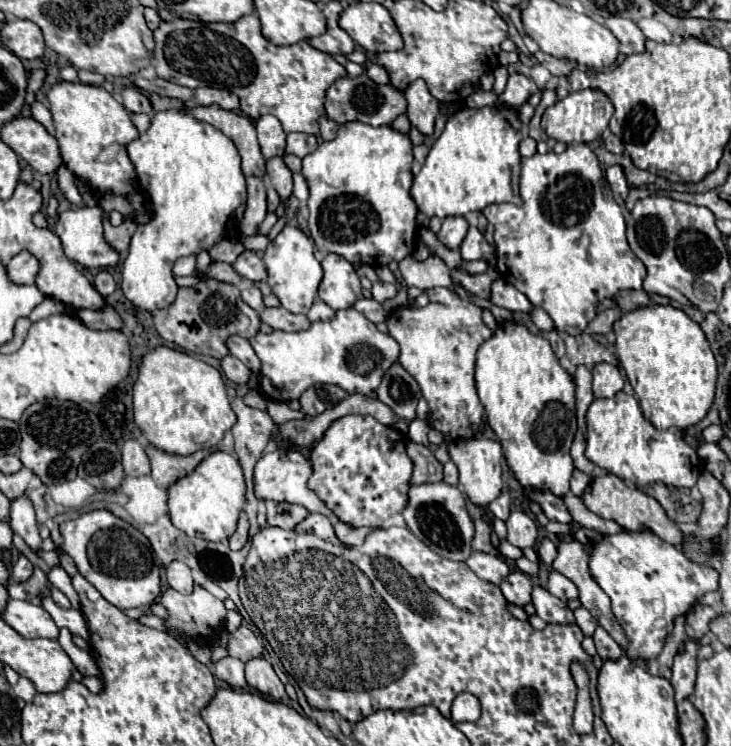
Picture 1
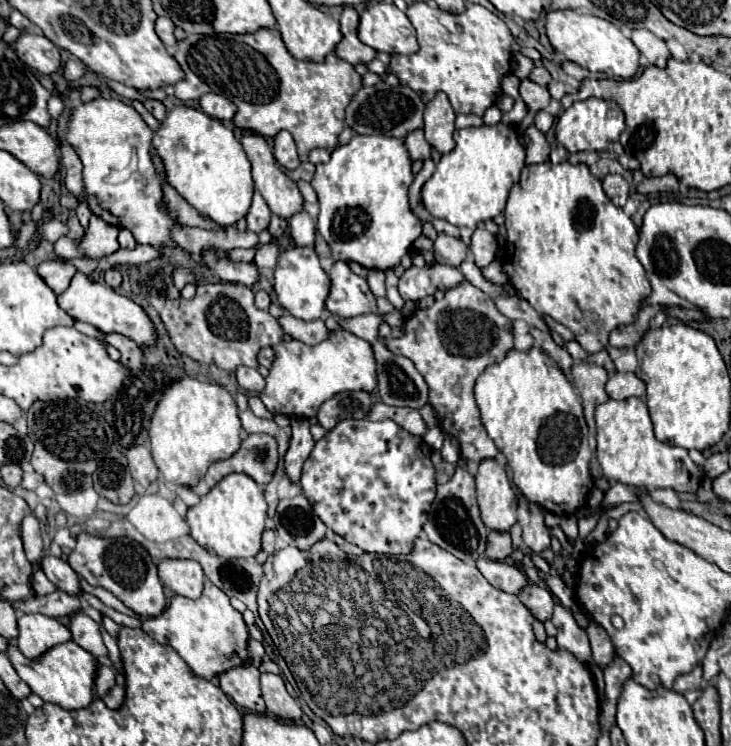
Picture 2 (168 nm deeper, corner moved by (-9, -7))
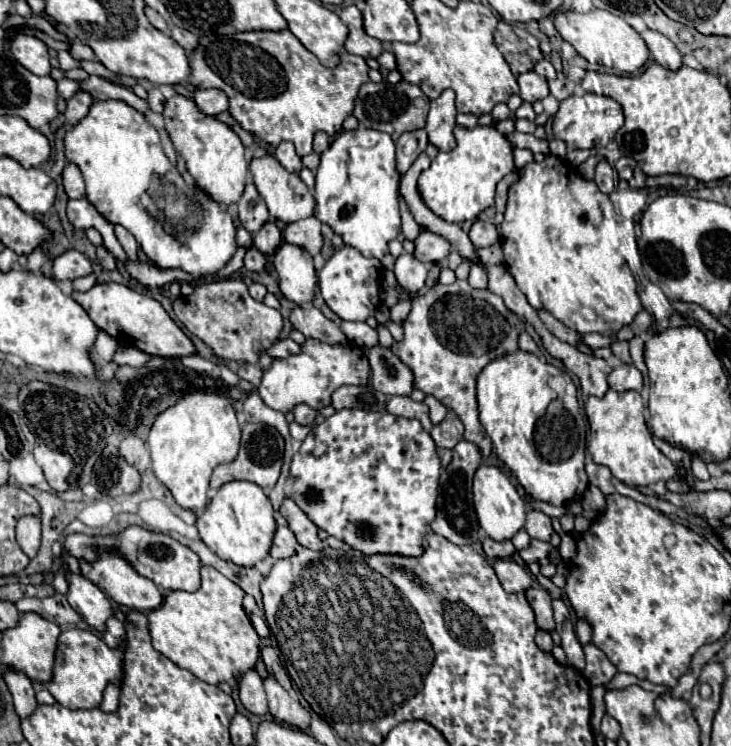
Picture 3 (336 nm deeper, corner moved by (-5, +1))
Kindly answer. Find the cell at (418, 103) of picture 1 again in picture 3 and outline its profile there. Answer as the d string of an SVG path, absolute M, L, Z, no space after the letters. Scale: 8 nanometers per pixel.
M445 90L439 98L431 102L431 110L427 116L427 134L429 142L437 146L441 152L449 152L455 148L455 138L453 138L453 128L455 128L455 92Z

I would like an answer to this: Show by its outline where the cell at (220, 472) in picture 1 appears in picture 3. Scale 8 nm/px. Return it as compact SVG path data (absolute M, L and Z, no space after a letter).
M235 480L227 482L207 506L207 512L197 516L197 530L201 540L223 560L237 566L255 566L269 556L277 522L273 518L273 508L267 494L251 482Z

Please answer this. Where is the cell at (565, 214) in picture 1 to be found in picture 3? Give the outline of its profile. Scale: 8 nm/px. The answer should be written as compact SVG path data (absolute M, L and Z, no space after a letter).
M545 156L543 162L531 162L521 170L521 178L509 190L505 220L501 222L505 264L525 298L531 302L531 292L539 292L541 306L567 328L581 334L599 332L603 336L615 336L643 310L639 292L649 282L643 271L634 222L617 214L609 196L599 192L593 180L589 182L568 170L555 156Z

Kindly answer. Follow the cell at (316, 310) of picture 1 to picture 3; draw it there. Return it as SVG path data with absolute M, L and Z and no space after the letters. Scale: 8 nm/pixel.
M342 321L341 328L347 334L349 343L359 348L373 348L377 344L377 332L366 322Z

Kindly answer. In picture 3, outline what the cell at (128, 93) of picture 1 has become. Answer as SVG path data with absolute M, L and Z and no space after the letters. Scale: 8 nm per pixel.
M151 88L149 90L149 96L147 96L147 104L153 112L163 112L163 106L165 106L165 96L161 94L159 88Z

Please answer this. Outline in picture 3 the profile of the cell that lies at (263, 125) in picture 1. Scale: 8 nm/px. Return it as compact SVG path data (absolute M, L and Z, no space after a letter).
M291 142L279 144L277 150L275 150L275 158L277 158L277 160L281 162L281 166L283 166L285 170L289 170L289 172L299 174L299 170L303 168L303 162L301 162L301 158L297 156L295 146L293 146Z

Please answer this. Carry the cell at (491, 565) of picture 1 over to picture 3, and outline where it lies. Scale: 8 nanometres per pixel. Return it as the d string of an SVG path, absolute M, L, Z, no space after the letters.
M495 560L493 568L507 592L525 592L533 584L531 574L513 560Z

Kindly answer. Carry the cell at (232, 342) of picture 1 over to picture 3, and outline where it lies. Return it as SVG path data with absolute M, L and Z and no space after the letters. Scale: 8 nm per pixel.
M291 338L279 340L279 342L275 342L275 344L267 350L267 354L273 356L273 358L287 358L287 356L299 354L299 352L301 352L301 346L299 346L297 342L293 342Z

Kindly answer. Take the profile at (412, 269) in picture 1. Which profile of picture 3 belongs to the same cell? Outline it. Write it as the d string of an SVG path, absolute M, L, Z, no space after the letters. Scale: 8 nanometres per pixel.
M401 254L395 262L395 276L397 282L409 290L409 292L417 292L423 288L425 278L427 278L427 266L419 260L415 260L413 254Z

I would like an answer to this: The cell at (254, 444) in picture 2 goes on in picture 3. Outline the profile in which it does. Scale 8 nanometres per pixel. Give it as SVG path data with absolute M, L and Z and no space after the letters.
M245 424L243 426L243 438L241 438L241 450L237 454L237 458L231 464L221 464L219 468L215 468L213 478L211 478L211 496L217 494L217 490L233 480L247 480L253 482L261 488L273 488L279 472L281 472L281 464L283 464L283 452L285 452L285 442L283 436L267 424Z

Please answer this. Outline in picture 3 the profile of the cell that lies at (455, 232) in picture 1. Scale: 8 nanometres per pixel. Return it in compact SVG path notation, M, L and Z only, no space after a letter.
M423 230L417 238L415 238L415 252L413 256L419 262L439 262L443 258L447 258L451 250L451 244L447 244L447 240L443 240L441 236L435 236L433 232Z

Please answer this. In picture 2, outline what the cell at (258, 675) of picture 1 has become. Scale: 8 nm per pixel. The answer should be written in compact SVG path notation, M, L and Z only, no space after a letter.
M263 672L261 674L261 692L263 700L267 704L267 712L285 720L299 720L301 718L301 706L289 696L285 682L281 676Z

